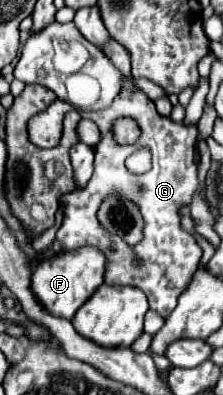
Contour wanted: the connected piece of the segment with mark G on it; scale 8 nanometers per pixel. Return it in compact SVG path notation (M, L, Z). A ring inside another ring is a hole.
M110 38L102 46L102 52L122 72L124 86L120 94L116 96L116 100L112 102L112 106L104 110L96 110L96 112L80 112L84 118L90 118L92 122L96 122L100 130L100 142L94 146L94 174L84 190L68 192L60 198L66 204L64 222L56 232L54 244L42 254L32 254L32 264L58 256L64 250L78 250L80 246L92 246L106 256L106 274L104 274L106 284L138 286L148 296L150 310L166 318L176 308L176 300L180 292L184 290L184 284L188 284L188 278L192 278L202 258L202 250L198 248L194 238L188 232L182 232L180 216L176 212L182 204L192 202L192 194L198 188L196 166L194 166L194 144L196 144L198 130L196 130L196 124L174 122L170 116L162 116L156 110L154 100L150 100L148 94L136 86L132 72L130 72L130 54L118 40ZM134 112L140 112L140 128L142 128L140 140L130 146L116 146L110 134L110 122L118 116L136 118ZM140 148L150 150L152 168L144 174L132 174L124 166L124 160ZM116 192L120 192L122 196L126 194L128 198L134 198L134 204L138 206L142 220L144 220L142 240L134 248L130 248L122 238L104 230L96 218L100 204ZM136 256L142 260L140 266L134 264Z

